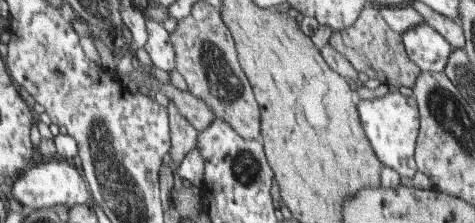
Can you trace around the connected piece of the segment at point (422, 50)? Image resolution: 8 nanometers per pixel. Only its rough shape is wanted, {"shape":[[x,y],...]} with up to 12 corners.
{"shape":[[428,24],[401,34],[421,71],[442,73],[451,44]]}

